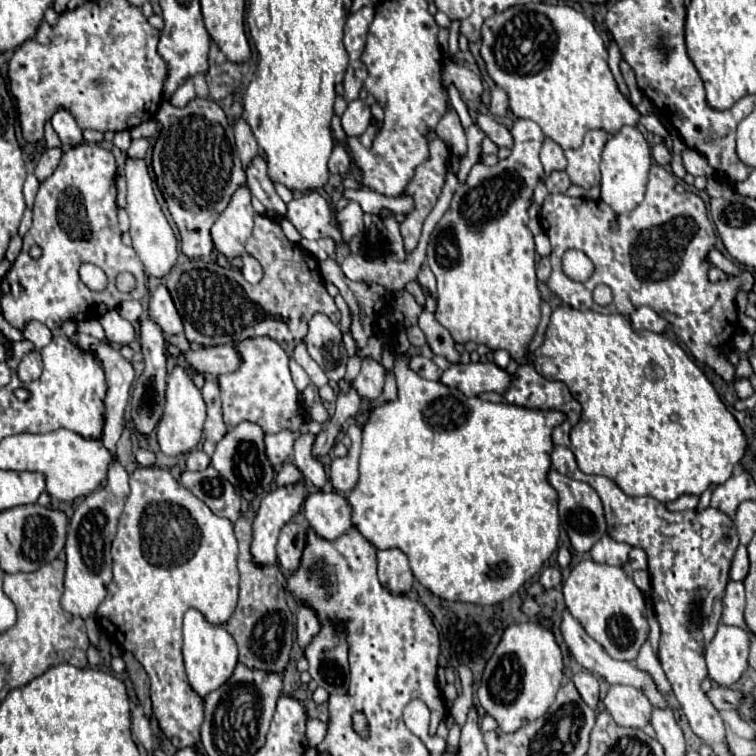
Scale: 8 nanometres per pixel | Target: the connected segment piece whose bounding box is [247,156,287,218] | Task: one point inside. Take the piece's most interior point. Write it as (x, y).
(261, 187)

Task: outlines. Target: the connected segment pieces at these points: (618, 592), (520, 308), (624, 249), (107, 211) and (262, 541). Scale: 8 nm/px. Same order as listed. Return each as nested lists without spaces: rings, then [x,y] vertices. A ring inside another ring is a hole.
[[[581,560],[567,580],[563,582],[563,594],[567,610],[577,618],[585,632],[603,646],[603,650],[615,660],[635,660],[647,634],[645,600],[635,582],[623,572],[609,564],[597,564],[593,560]]]
[[[515,120],[511,134],[515,138],[511,156],[507,160],[501,160],[497,166],[485,166],[477,162],[469,172],[467,182],[455,190],[449,210],[431,232],[427,244],[427,266],[437,278],[435,318],[449,330],[455,342],[485,344],[491,352],[507,350],[517,364],[527,364],[529,344],[541,320],[541,294],[537,290],[535,278],[535,244],[533,234],[527,228],[527,208],[535,184],[543,176],[539,150],[545,136],[533,120]]]
[[[653,164],[645,200],[627,214],[615,214],[611,210],[611,206],[607,206],[603,200],[571,198],[567,194],[549,194],[539,212],[539,222],[551,240],[553,272],[547,280],[547,286],[553,294],[557,294],[563,300],[563,304],[571,304],[571,308],[577,308],[577,310],[593,310],[593,312],[601,312],[601,314],[617,314],[617,312],[631,314],[639,306],[653,308],[661,318],[665,318],[673,326],[673,332],[689,348],[689,352],[693,354],[695,360],[713,368],[727,384],[733,384],[735,366],[721,356],[721,346],[725,344],[725,340],[731,340],[737,330],[735,296],[740,290],[749,292],[752,289],[753,274],[746,269],[741,269],[739,276],[728,275],[725,280],[719,280],[715,284],[707,280],[707,272],[711,268],[711,262],[707,262],[707,254],[711,248],[715,248],[713,222],[707,216],[705,202],[697,194],[693,194],[689,190],[685,194],[677,194],[673,188],[675,188],[675,174],[667,172],[659,164]],[[613,220],[617,220],[617,224],[619,224],[617,230],[611,228]],[[569,248],[583,250],[595,264],[595,274],[585,284],[569,280],[561,270],[563,250],[569,250]],[[597,284],[605,284],[611,288],[613,302],[605,308],[601,308],[593,302],[593,288]]]
[[[81,144],[63,152],[59,168],[39,186],[33,226],[25,234],[23,250],[1,286],[2,315],[13,328],[23,330],[27,322],[39,320],[47,328],[57,330],[65,320],[93,320],[117,308],[123,300],[143,300],[147,276],[135,250],[121,242],[115,192],[115,158],[109,150],[97,144]],[[33,246],[41,248],[39,258],[29,256]],[[85,262],[99,266],[107,274],[109,286],[103,292],[91,292],[79,280],[77,270]],[[121,272],[131,272],[137,280],[135,290],[129,294],[119,292],[115,286],[115,278]]]
[[[293,484],[269,492],[257,510],[253,520],[253,540],[251,540],[251,558],[255,566],[277,564],[275,544],[281,526],[285,526],[299,510],[307,494],[305,484]]]

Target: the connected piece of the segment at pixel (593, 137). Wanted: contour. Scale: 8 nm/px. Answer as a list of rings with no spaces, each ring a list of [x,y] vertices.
[[[589,130],[585,134],[585,142],[577,150],[565,150],[567,156],[567,176],[571,178],[571,184],[581,188],[597,186],[601,180],[599,174],[599,162],[601,152],[607,142],[607,134],[603,130]]]

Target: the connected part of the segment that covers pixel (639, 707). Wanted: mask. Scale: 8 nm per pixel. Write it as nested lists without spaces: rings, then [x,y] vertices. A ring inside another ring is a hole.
[[[611,686],[605,696],[605,708],[619,726],[645,728],[651,720],[653,706],[633,686]]]

